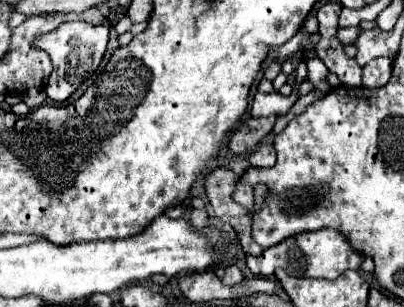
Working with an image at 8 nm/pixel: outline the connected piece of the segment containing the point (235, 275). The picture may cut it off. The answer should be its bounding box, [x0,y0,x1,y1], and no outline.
[221,264,243,286]

